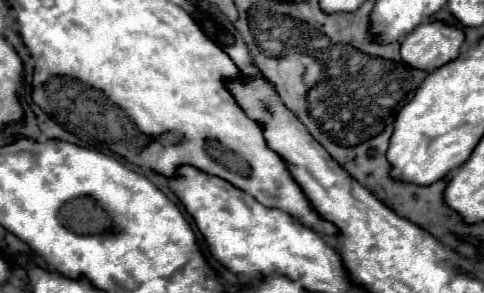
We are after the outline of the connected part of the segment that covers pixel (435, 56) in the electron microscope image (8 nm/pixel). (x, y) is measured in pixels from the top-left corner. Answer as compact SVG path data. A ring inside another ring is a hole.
M442 20L420 24L410 32L400 48L402 60L414 68L430 70L458 58L466 36L458 26L450 26Z

